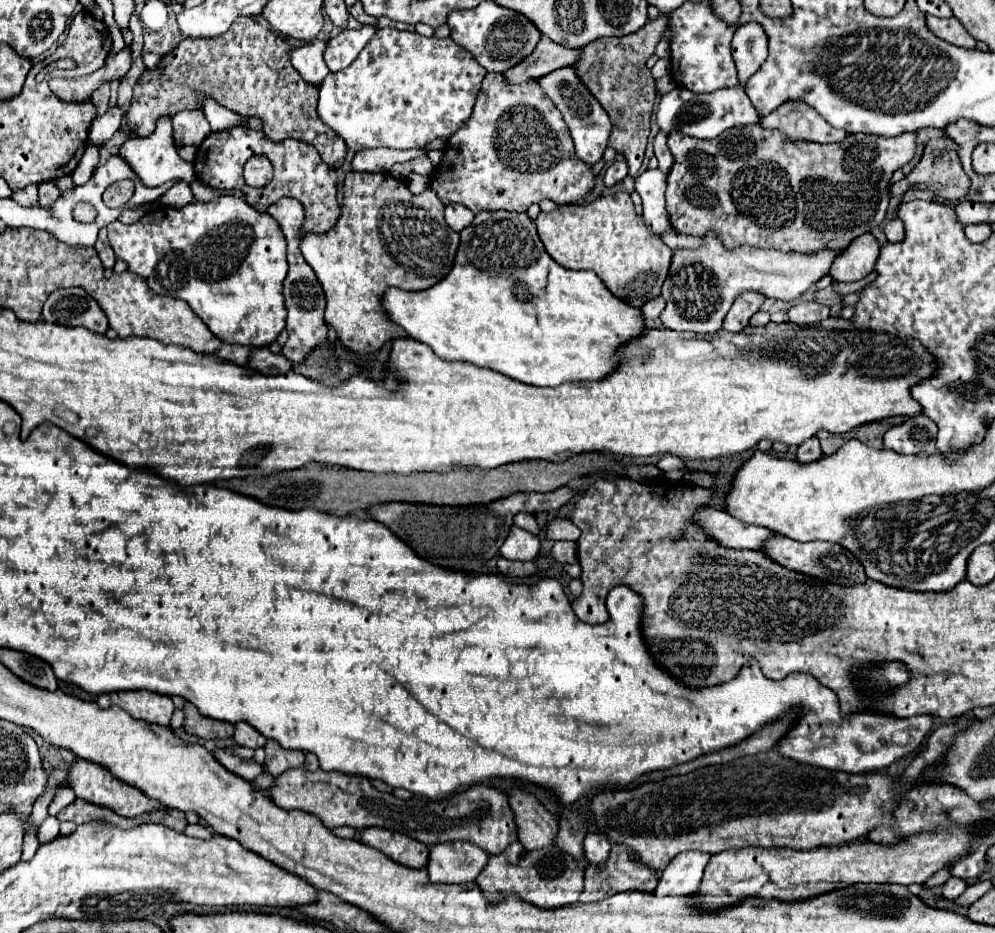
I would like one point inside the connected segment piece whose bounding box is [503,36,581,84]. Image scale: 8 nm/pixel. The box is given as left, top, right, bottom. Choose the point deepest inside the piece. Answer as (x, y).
(548, 56)

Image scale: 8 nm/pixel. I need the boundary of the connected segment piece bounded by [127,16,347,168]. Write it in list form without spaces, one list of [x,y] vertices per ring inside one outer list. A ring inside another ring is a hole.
[[[237,18],[231,28],[215,38],[185,38],[165,54],[155,70],[145,70],[133,88],[133,102],[127,114],[131,130],[145,138],[153,134],[155,122],[163,116],[175,116],[181,110],[203,108],[201,96],[217,100],[227,110],[247,118],[261,118],[261,132],[281,142],[287,138],[307,142],[317,148],[323,162],[339,168],[345,162],[347,146],[317,114],[319,86],[305,82],[291,66],[291,44],[263,28],[253,18]]]

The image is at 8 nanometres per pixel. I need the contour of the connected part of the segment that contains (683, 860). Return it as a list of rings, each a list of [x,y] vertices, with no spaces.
[[[679,854],[675,856],[669,866],[663,870],[657,888],[653,890],[655,896],[685,896],[691,890],[697,890],[703,878],[703,870],[709,862],[709,854]]]

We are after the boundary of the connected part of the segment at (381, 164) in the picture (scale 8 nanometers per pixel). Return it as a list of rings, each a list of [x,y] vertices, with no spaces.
[[[391,148],[361,150],[353,158],[353,170],[357,170],[357,172],[389,172],[393,164],[407,162],[417,156],[425,156],[425,150],[391,150]]]

